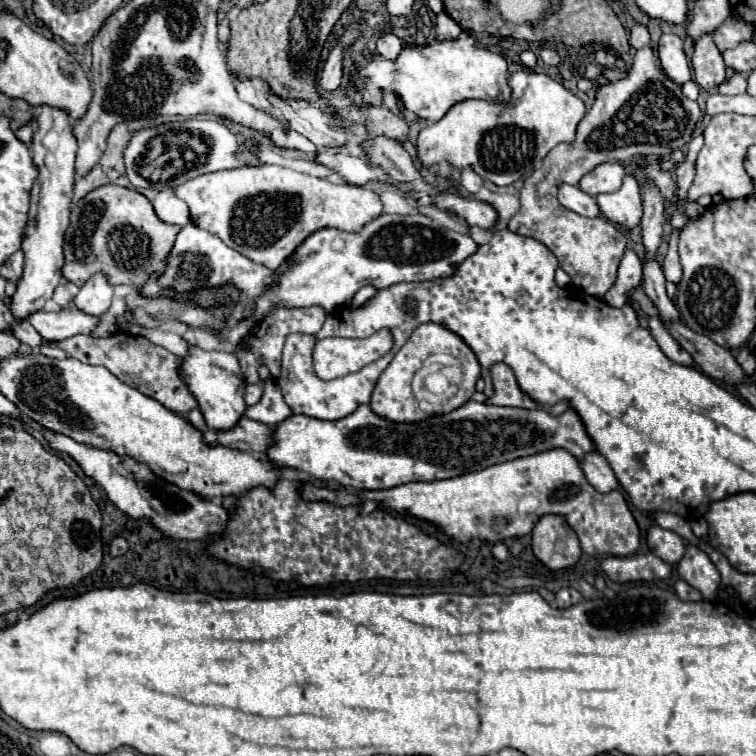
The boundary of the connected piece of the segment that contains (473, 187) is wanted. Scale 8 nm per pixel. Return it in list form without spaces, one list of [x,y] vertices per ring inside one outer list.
[[[464,169],[462,171],[462,181],[460,185],[468,191],[468,193],[478,193],[482,189],[482,179],[472,171],[472,169]]]

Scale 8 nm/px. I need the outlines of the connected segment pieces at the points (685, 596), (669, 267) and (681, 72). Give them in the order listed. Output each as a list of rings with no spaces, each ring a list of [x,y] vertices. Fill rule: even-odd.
[[[680,579],[680,581],[676,581],[674,589],[676,589],[678,599],[682,599],[682,601],[700,601],[700,599],[702,599],[702,597],[700,597],[700,593],[698,593],[696,589],[692,589],[688,583],[684,583],[682,579]]]
[[[678,231],[670,237],[670,249],[668,249],[668,255],[666,255],[666,259],[664,259],[662,269],[664,269],[666,281],[672,281],[672,283],[678,285],[680,279],[682,279],[682,265],[680,265],[680,261],[678,261],[676,243],[678,243]]]
[[[666,33],[660,37],[660,45],[658,45],[658,55],[660,55],[660,63],[664,73],[678,85],[684,85],[686,81],[692,79],[692,67],[686,59],[684,53],[684,43],[678,35],[674,33]]]

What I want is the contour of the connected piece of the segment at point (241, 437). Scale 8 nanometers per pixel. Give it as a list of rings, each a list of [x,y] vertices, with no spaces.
[[[198,409],[190,411],[186,415],[186,419],[196,429],[202,431],[206,443],[228,445],[228,447],[252,453],[260,459],[268,453],[270,445],[274,443],[274,427],[266,425],[266,423],[260,423],[260,421],[254,421],[254,419],[248,419],[248,417],[242,417],[240,423],[230,431],[212,431],[212,429],[208,429],[204,419],[202,419],[202,413]]]

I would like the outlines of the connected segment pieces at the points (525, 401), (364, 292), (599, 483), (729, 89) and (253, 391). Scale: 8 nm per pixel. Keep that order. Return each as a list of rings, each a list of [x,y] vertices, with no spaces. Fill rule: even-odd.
[[[506,363],[492,365],[490,375],[494,383],[494,395],[486,399],[488,405],[506,405],[506,407],[522,407],[522,409],[542,407],[520,389],[514,371]]]
[[[362,287],[356,295],[354,295],[354,299],[352,299],[352,303],[350,303],[350,307],[362,307],[366,301],[370,301],[374,295],[378,293],[378,289],[376,287]]]
[[[592,453],[586,455],[582,461],[582,469],[586,473],[588,483],[600,491],[600,493],[610,493],[614,489],[618,489],[618,479],[612,471],[612,467],[608,465],[608,461],[600,455],[600,453]]]
[[[734,73],[728,81],[724,81],[718,91],[724,93],[724,95],[738,95],[738,93],[744,93],[746,91],[746,77],[740,75],[740,73]]]
[[[248,383],[248,385],[246,385],[246,395],[244,395],[244,399],[246,399],[246,405],[256,405],[256,403],[262,399],[262,393],[264,393],[262,385]]]

